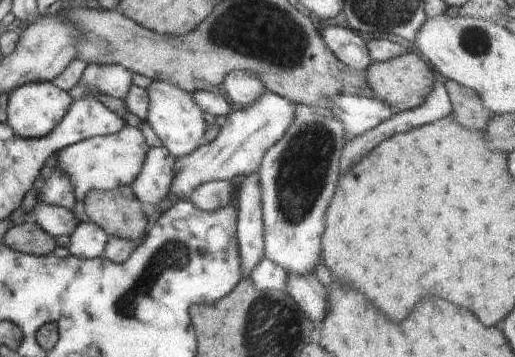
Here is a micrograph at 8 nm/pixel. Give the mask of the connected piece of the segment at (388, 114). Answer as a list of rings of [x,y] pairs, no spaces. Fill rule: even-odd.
[[[346,94],[336,96],[326,106],[336,120],[344,124],[344,144],[354,142],[356,136],[360,137],[364,132],[376,128],[380,122],[392,118],[396,113],[382,100]]]

